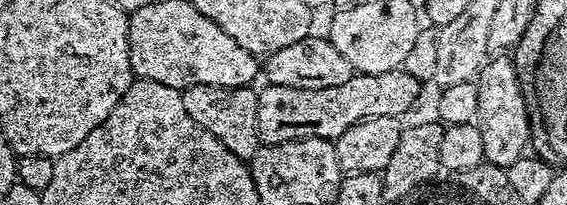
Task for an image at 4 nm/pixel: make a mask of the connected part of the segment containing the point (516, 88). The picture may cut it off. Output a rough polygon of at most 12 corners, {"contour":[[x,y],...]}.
{"contour":[[495,55],[477,78],[488,165],[528,152],[532,118],[515,62]]}

